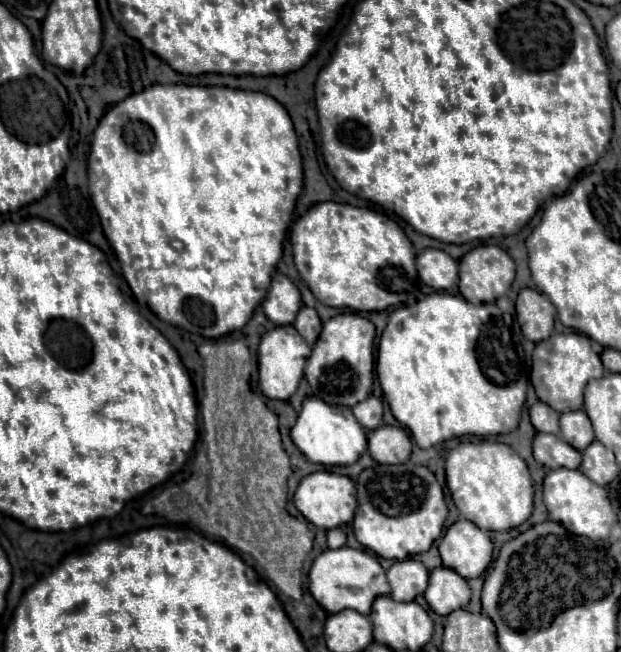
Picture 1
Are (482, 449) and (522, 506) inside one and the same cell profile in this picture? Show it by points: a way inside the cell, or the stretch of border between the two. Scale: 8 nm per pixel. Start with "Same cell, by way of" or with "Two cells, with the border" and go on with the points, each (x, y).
Same cell, by way of (499, 455)

